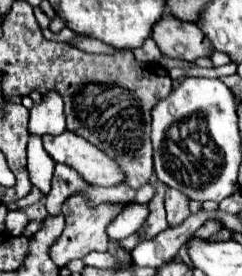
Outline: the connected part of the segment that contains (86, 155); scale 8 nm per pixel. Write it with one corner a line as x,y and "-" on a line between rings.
72,131
62,135
44,135
44,149
56,163
66,163
76,169
90,185
112,187
124,181
120,167
114,159
106,157
98,147
78,137

